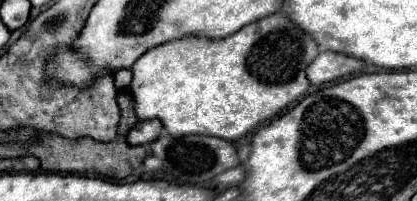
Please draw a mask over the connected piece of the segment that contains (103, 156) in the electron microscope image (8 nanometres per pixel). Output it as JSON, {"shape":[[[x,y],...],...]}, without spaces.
{"shape":[[[121,90],[119,96],[117,96],[119,98],[119,108],[125,108],[125,112],[121,114],[121,122],[119,122],[121,136],[117,140],[113,140],[113,142],[97,142],[93,138],[67,140],[67,138],[61,138],[61,136],[55,136],[55,134],[47,134],[47,132],[35,132],[35,128],[21,128],[21,136],[39,136],[39,140],[43,140],[43,144],[31,144],[27,148],[27,154],[37,156],[41,160],[41,168],[51,170],[51,172],[103,174],[103,176],[109,176],[109,178],[125,178],[125,176],[129,176],[135,168],[141,166],[143,158],[147,156],[147,150],[145,150],[145,146],[131,146],[127,142],[127,132],[137,122],[135,106],[133,106],[133,96],[127,94],[127,92],[129,90]]]}

